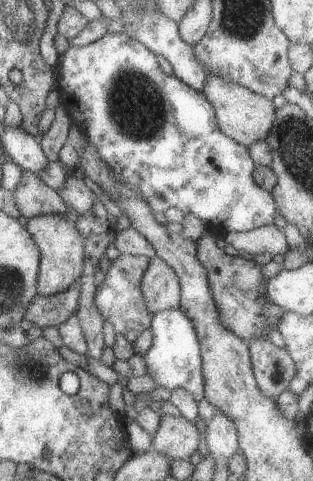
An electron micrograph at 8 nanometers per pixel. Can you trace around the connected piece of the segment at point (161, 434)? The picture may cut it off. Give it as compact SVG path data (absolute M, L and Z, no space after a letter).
M161 414L159 426L150 440L155 452L170 459L188 460L199 446L199 432L182 415Z

